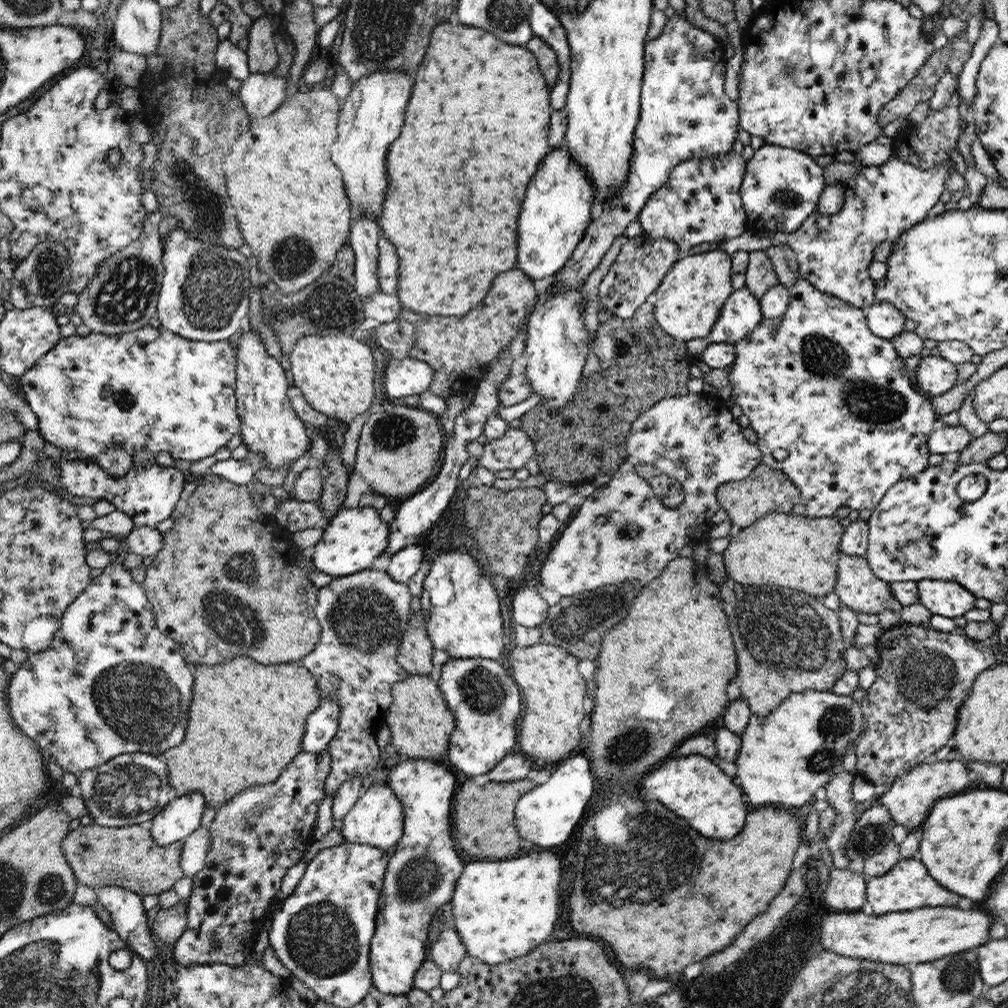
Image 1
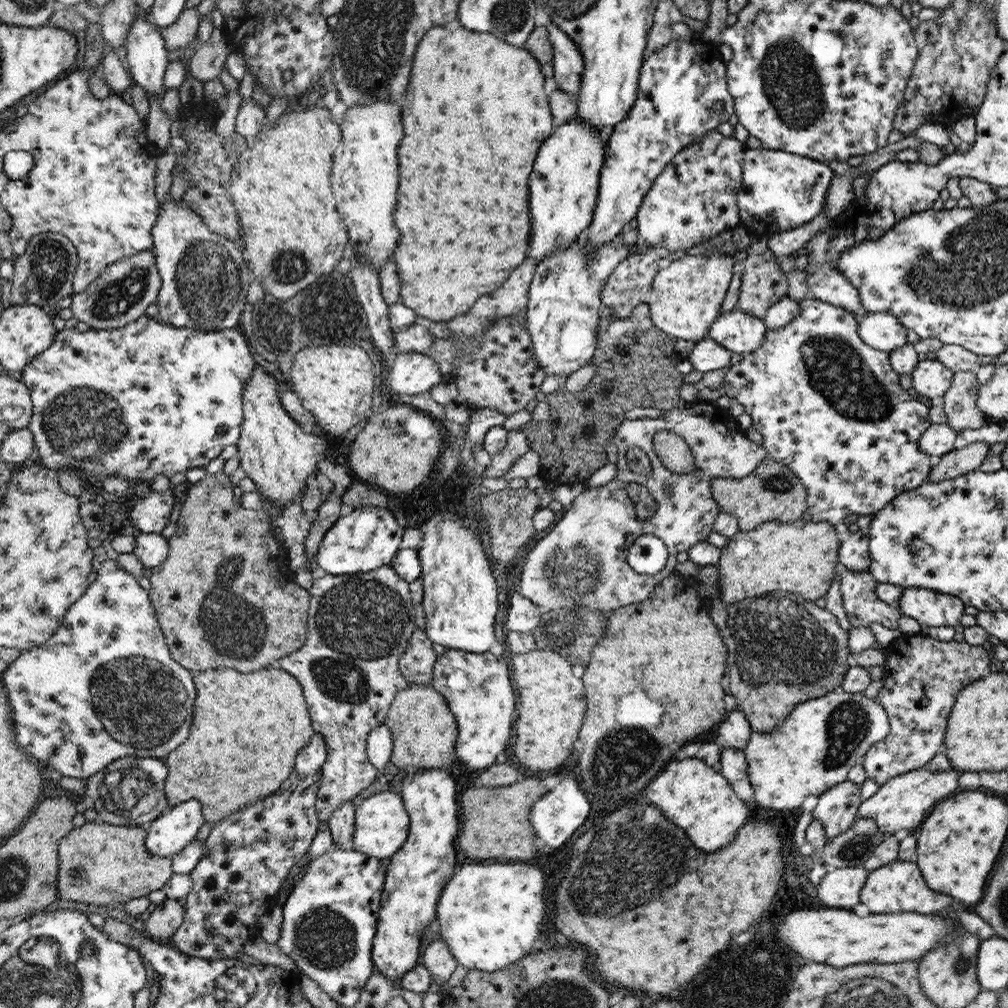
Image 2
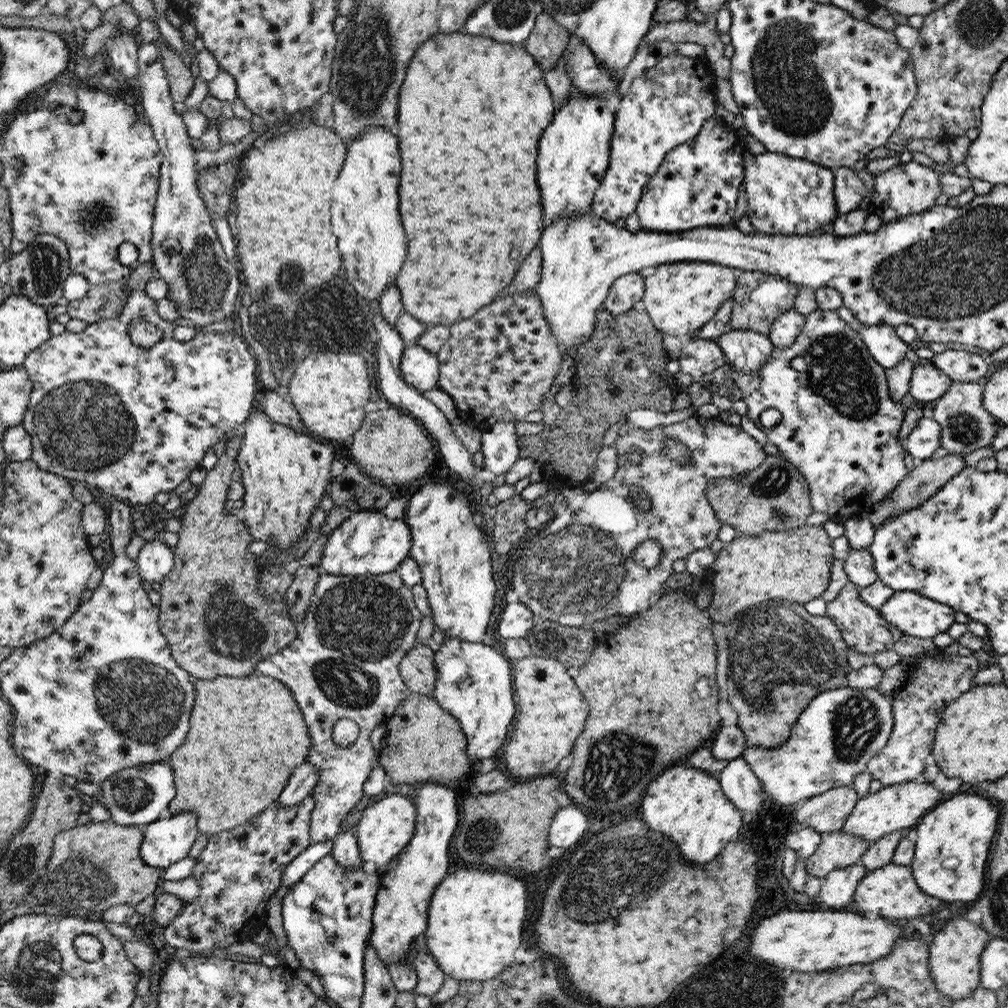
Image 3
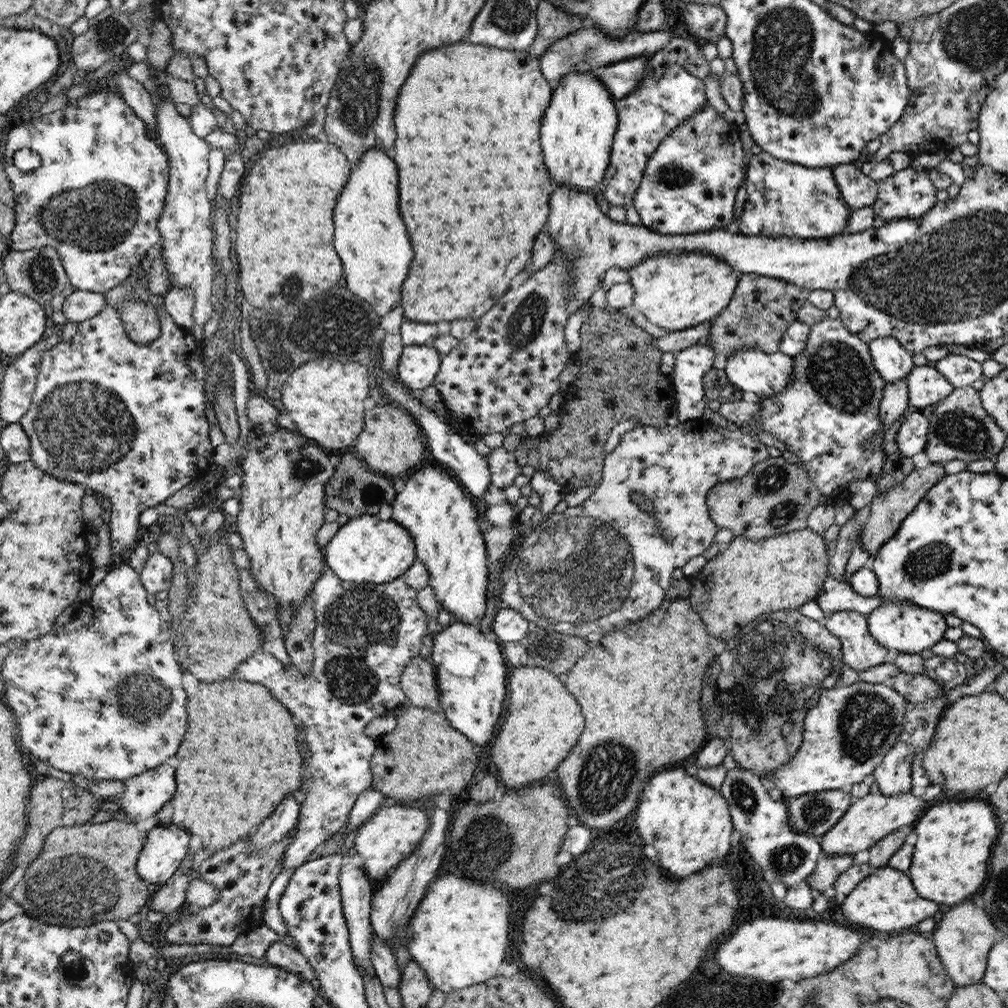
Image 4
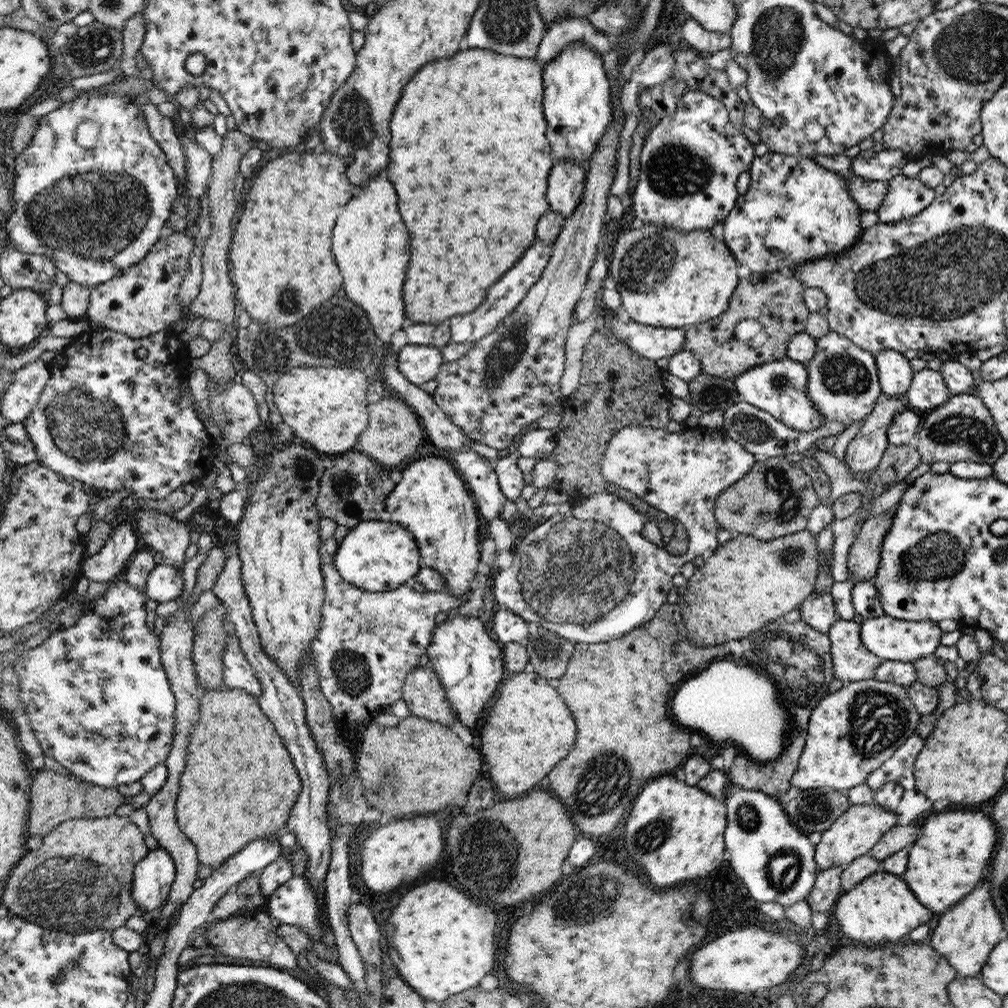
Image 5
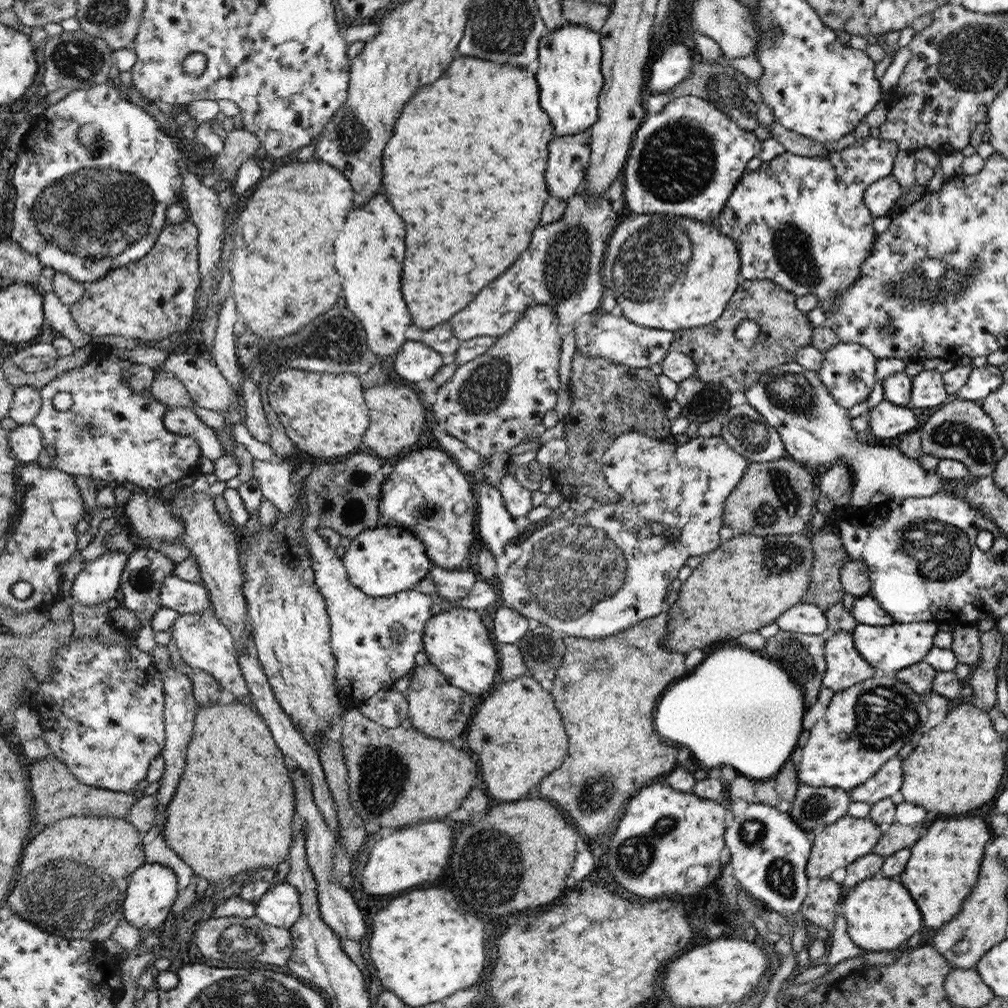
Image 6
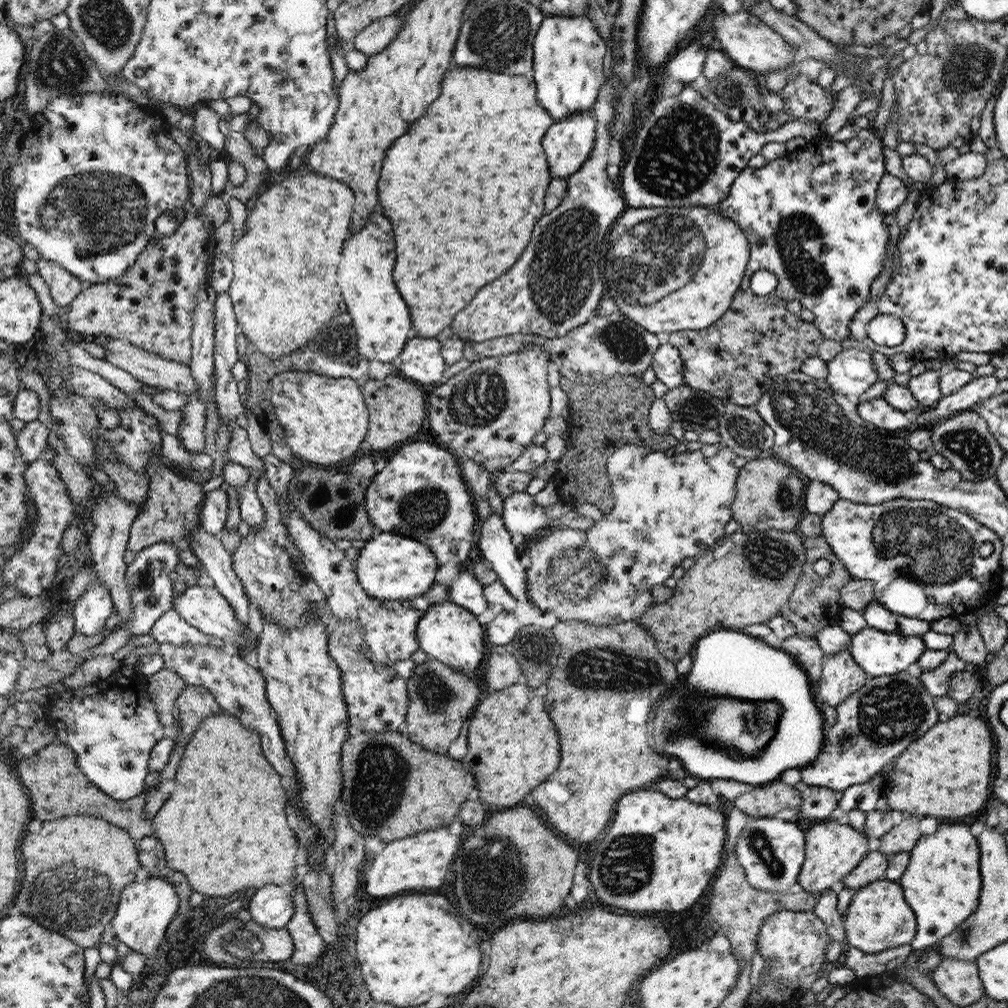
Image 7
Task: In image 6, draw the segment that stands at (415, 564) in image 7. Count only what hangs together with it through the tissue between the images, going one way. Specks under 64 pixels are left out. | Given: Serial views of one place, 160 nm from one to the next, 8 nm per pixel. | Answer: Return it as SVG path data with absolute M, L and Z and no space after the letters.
M375 527L352 539L342 558L349 578L370 597L390 597L414 588L430 572L430 560L424 543L398 527Z

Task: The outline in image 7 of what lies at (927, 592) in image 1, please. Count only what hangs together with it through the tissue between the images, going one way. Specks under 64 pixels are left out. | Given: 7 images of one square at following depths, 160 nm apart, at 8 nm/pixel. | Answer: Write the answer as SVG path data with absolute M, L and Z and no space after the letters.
M865 627L851 636L849 651L853 658L871 677L886 676L908 670L910 664L918 662L926 650L924 638L921 636L906 636L902 633L886 632L877 628Z

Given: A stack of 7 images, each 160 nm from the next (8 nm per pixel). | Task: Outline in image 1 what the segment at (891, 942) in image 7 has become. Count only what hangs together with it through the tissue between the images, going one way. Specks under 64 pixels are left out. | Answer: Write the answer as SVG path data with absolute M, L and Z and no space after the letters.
M900 859L882 876L872 877L866 883L867 901L872 905L874 915L901 913L912 909L936 906L956 906L960 896L942 888L924 868L922 861L915 859Z

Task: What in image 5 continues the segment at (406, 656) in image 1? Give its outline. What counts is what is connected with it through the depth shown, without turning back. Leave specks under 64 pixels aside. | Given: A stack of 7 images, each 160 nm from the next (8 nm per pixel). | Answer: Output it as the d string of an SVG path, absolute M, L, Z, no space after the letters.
M429 664L407 674L403 699L411 715L439 722L444 726L456 720L455 708L448 700L439 676L436 676Z

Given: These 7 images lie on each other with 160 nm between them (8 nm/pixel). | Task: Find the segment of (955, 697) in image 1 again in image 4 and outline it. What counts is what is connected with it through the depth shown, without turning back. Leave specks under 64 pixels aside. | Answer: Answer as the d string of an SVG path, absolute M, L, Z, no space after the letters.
M943 692L937 698L929 698L926 702L919 702L918 704L915 702L907 703L906 725L903 725L901 737L898 738L897 744L886 753L881 764L873 772L881 794L896 796L910 791L912 786L910 776L911 762L915 754L924 753L930 744L932 744L938 721L944 716L946 703L947 700L945 700L945 694Z

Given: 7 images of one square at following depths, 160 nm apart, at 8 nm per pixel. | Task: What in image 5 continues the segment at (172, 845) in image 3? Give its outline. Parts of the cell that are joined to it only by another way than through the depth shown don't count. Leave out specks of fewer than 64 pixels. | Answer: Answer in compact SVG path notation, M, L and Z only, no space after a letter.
M165 847L152 850L135 870L134 898L146 912L163 908L173 893L177 881L177 862Z

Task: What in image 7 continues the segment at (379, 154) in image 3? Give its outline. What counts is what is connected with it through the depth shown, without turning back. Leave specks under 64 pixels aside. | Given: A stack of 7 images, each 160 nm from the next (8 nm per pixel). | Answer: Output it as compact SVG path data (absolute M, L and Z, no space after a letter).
M374 214L374 222L370 222L366 230L350 238L350 242L346 242L346 254L342 254L342 270L338 270L338 276L340 276L342 294L346 294L346 314L351 317L351 323L357 332L359 355L368 360L397 363L402 348L405 348L410 341L413 318L410 318L408 306L404 304L392 280L392 268L396 262L394 258L396 254L394 254L392 224L382 214Z

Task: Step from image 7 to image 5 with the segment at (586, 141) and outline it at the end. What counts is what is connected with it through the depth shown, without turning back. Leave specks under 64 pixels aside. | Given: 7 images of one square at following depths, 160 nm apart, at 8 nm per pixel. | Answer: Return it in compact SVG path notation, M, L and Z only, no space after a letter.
M558 162L550 174L550 206L565 220L582 204L588 173L578 163Z

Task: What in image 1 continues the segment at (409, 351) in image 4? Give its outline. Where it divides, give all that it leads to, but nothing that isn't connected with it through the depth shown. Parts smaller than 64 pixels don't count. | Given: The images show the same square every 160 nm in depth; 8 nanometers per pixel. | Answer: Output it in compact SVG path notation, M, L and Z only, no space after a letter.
M390 358L384 372L384 388L389 398L402 398L422 394L435 380L435 370L422 359Z

